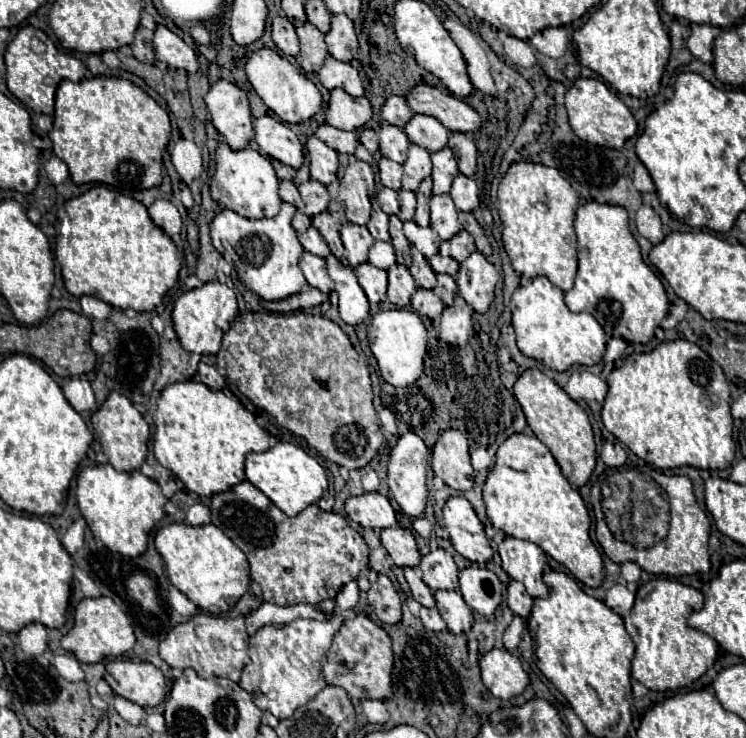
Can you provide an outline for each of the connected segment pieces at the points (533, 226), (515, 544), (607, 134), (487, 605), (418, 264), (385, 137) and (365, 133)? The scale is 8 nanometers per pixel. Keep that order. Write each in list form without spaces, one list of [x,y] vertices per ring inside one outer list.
[[[514,162],[508,168],[498,188],[497,205],[502,220],[504,250],[520,276],[548,276],[548,280],[564,292],[574,286],[578,258],[572,224],[578,204],[580,198],[576,190],[556,168],[534,162]]]
[[[504,538],[498,546],[502,568],[512,580],[518,580],[526,586],[532,598],[546,598],[548,587],[542,582],[542,568],[546,564],[546,554],[540,546],[528,540]]]
[[[578,78],[574,86],[566,92],[566,110],[570,118],[570,126],[578,138],[592,142],[594,146],[606,148],[622,148],[628,138],[632,138],[638,130],[636,120],[628,106],[598,78]]]
[[[470,566],[460,572],[460,592],[464,596],[464,602],[482,616],[494,614],[502,600],[502,584],[498,576],[478,566]]]
[[[412,246],[410,250],[412,254],[412,266],[410,266],[410,274],[416,282],[418,288],[426,288],[426,290],[432,290],[436,286],[436,274],[432,272],[432,268],[428,266],[428,260]]]
[[[384,122],[378,134],[380,134],[380,154],[402,164],[408,156],[408,146],[410,146],[406,132],[398,126]]]
[[[370,128],[362,130],[362,132],[360,132],[360,142],[362,142],[372,154],[378,152],[378,134],[376,134],[374,130],[370,130]]]

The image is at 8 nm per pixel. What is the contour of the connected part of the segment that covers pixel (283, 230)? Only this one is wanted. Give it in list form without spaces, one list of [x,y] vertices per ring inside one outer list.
[[[286,202],[282,204],[282,210],[276,218],[264,218],[264,220],[248,220],[224,208],[220,214],[216,214],[216,218],[210,224],[214,248],[222,256],[226,256],[226,260],[228,258],[232,260],[238,278],[244,282],[248,290],[256,292],[262,300],[270,300],[270,302],[284,300],[308,288],[308,282],[298,266],[304,248],[300,246],[296,230],[290,224],[294,214],[296,208],[288,206]]]

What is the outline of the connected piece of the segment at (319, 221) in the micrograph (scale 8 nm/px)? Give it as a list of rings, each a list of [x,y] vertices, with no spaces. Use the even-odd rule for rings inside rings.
[[[324,212],[324,214],[318,214],[316,218],[312,218],[312,226],[324,236],[324,240],[328,242],[332,254],[348,268],[352,268],[344,256],[344,246],[342,246],[342,240],[340,240],[340,224],[330,216],[330,212]]]

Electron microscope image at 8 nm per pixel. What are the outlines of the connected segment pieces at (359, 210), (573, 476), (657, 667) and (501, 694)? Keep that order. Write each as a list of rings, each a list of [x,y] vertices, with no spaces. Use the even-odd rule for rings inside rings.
[[[352,158],[344,172],[344,178],[340,180],[340,194],[338,194],[344,204],[348,220],[354,224],[360,224],[360,226],[364,226],[368,222],[370,210],[372,210],[362,172],[374,172],[374,170],[368,162]]]
[[[538,368],[526,370],[516,380],[514,396],[520,402],[534,436],[548,446],[558,466],[562,468],[562,474],[574,486],[584,486],[596,464],[596,444],[586,410],[580,404],[576,404],[552,378],[548,378]]]
[[[669,577],[654,578],[638,588],[630,622],[626,622],[626,630],[636,644],[636,656],[632,660],[634,680],[644,684],[648,690],[666,692],[690,686],[714,666],[718,654],[716,640],[688,626],[690,614],[702,606],[704,596],[700,590]]]
[[[494,648],[480,660],[482,680],[486,688],[502,700],[522,694],[528,684],[528,674],[524,672],[520,660],[506,648]]]

